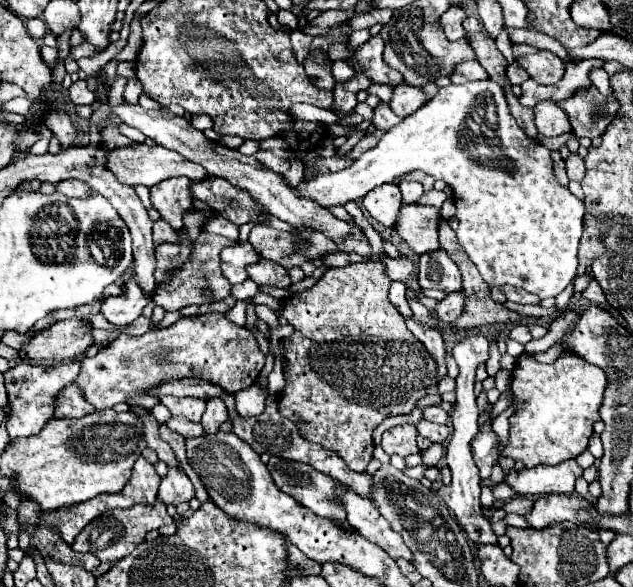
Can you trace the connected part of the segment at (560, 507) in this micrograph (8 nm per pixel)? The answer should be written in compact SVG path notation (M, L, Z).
M544 495L534 501L534 507L522 515L526 523L534 529L548 527L550 523L574 523L574 525L584 525L578 517L576 511L582 507L588 507L590 503L584 497L574 497L574 495Z

